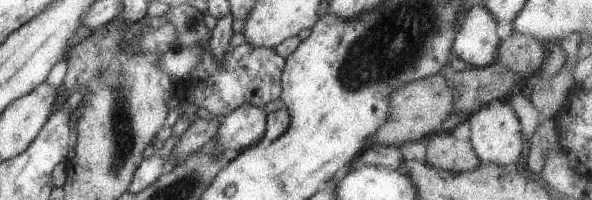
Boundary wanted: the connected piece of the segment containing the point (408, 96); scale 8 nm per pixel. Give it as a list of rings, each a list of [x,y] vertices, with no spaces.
[[[440,73],[395,88],[389,98],[389,106],[389,118],[373,132],[370,145],[401,147],[403,144],[418,142],[434,133],[442,132],[441,124],[453,114],[453,90],[449,88],[448,77]]]

